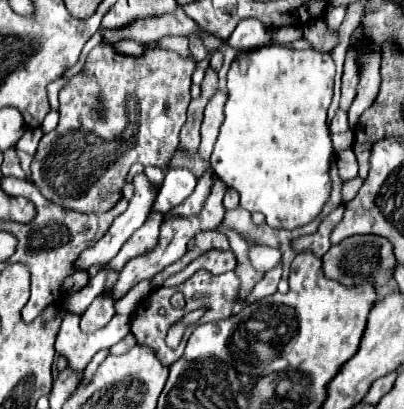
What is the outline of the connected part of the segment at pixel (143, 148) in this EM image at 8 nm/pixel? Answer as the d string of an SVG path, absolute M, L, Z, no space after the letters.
M113 46L93 48L87 56L85 68L73 76L59 94L61 118L57 128L43 134L39 142L31 162L31 182L47 200L67 210L85 214L101 214L111 210L121 200L129 168L135 162L141 162L143 166L169 168L169 162L179 146L179 130L187 120L191 76L195 66L197 60L193 56L181 58L171 50L153 50L141 56L127 56L117 52Z

